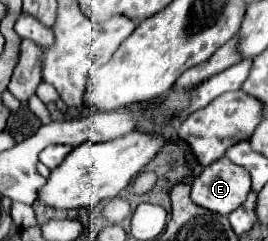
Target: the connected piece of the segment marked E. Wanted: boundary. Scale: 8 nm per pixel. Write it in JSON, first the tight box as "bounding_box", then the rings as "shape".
{"bounding_box":[191,156,251,216],"shape":[[[225,156],[209,164],[191,184],[191,200],[211,212],[227,216],[245,202],[251,190],[251,176],[245,168]]]}

